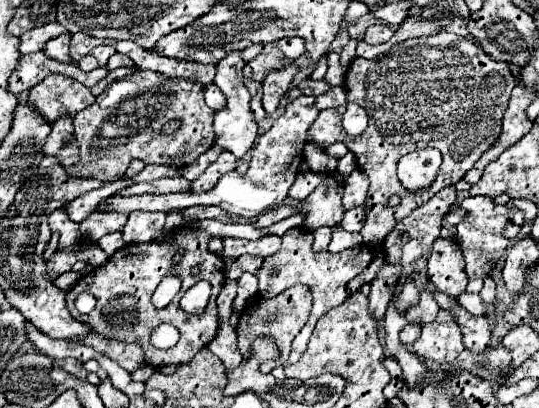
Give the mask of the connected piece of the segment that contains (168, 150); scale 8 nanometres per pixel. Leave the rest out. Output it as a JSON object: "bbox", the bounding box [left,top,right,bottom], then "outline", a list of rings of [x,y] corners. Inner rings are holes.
{"bbox":[67,69,215,181],"outline":[[[143,69],[111,83],[93,105],[71,115],[81,159],[75,167],[69,167],[67,173],[73,177],[113,181],[125,173],[133,159],[171,167],[193,163],[215,143],[213,111],[207,107],[201,87],[201,83],[169,79]],[[169,121],[181,121],[181,129],[173,135],[161,135],[163,125]]]}

